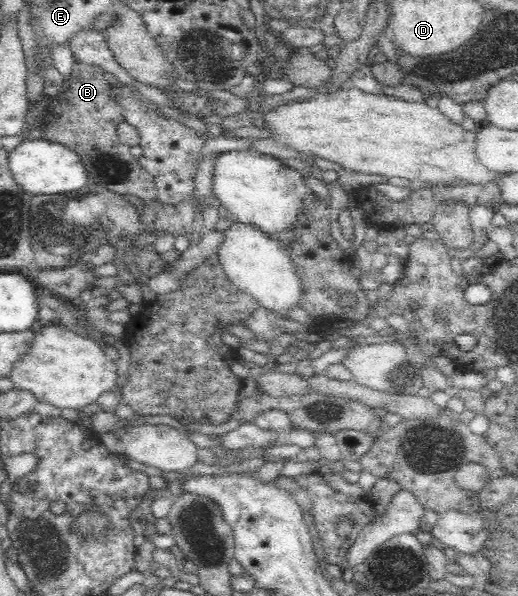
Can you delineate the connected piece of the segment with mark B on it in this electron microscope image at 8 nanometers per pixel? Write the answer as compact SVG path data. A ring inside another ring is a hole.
M78 58L74 59L74 66L71 66L71 70L67 70L67 74L63 74L63 82L59 82L56 96L42 93L35 104L28 106L27 102L23 118L27 126L24 126L24 130L43 130L43 134L38 139L56 142L75 151L79 161L85 166L83 172L87 173L87 182L103 186L121 196L133 195L144 204L153 201L157 194L153 176L141 166L137 157L131 155L130 146L121 143L118 137L118 126L126 120L126 110L123 110L121 105L121 83L113 74L102 68L92 65L90 62L81 62Z

